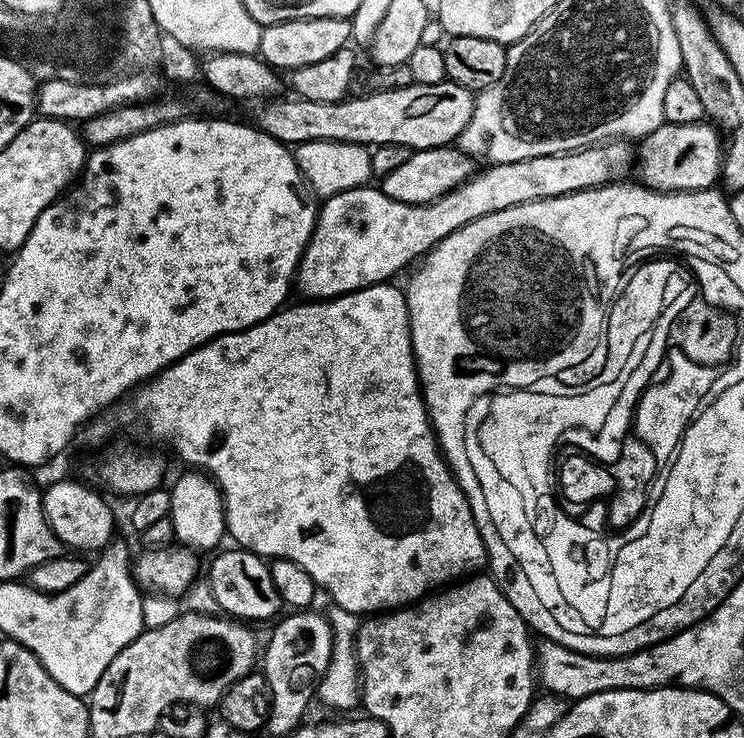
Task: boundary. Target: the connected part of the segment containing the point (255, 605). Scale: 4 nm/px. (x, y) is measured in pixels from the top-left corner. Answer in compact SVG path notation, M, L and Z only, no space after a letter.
M231 547L217 551L213 555L217 556L213 558L212 565L209 568L207 565L206 568L208 588L212 591L217 606L221 608L219 611L241 622L271 621L281 611L282 605L278 590L274 586L274 578L270 578L269 561L247 548Z

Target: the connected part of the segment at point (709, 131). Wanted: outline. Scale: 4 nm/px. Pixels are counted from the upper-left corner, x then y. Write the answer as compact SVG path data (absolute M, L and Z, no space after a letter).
M663 122L658 126L657 129L654 129L652 133L639 141L638 152L642 157L638 164L638 172L640 168L640 177L638 177L639 183L643 185L643 187L652 189L653 192L702 192L711 189L713 185L715 185L712 183L714 183L715 180L717 183L717 181L719 181L722 176L722 165L724 162L724 154L722 151L722 136L721 133L717 131L717 129L713 127L711 123L708 122L701 122L698 124L670 124Z

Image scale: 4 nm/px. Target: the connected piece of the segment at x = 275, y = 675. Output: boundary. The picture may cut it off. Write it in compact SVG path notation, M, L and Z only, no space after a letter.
M296 610L288 614L292 616L281 615L275 621L276 629L268 640L268 649L265 652L263 649L262 671L270 686L273 717L302 715L308 703L314 700L316 687L326 674L332 653L332 631L327 615L316 611Z

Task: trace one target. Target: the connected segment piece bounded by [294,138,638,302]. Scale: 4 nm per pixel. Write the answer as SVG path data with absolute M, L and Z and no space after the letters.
M613 138L607 142L601 142L592 145L590 148L582 148L579 152L563 152L562 154L554 154L553 156L539 156L538 158L522 158L522 162L510 162L509 164L494 164L485 167L485 172L477 171L471 178L464 184L460 184L455 188L454 191L448 192L442 198L438 198L434 202L429 204L407 204L406 202L394 202L394 198L390 198L384 192L381 192L379 187L376 186L365 186L363 188L351 188L346 190L342 194L334 194L333 196L327 197L319 205L316 213L316 225L312 231L312 237L310 242L305 246L304 253L300 259L300 265L296 267L296 278L294 281L295 287L300 288L301 297L307 298L309 301L315 302L318 300L331 300L333 296L345 296L347 292L357 292L360 288L369 288L375 284L382 284L393 279L392 275L395 272L400 272L412 259L415 261L417 258L423 258L436 247L437 244L441 244L444 239L449 236L452 232L459 232L470 222L474 222L478 218L482 218L486 214L494 214L498 210L506 210L510 206L518 206L519 204L525 204L526 202L534 202L535 200L545 200L551 196L568 196L571 192L585 192L588 188L603 188L609 184L615 184L623 181L624 176L628 171L633 171L634 165L638 160L638 152L635 147L627 139L624 138Z

